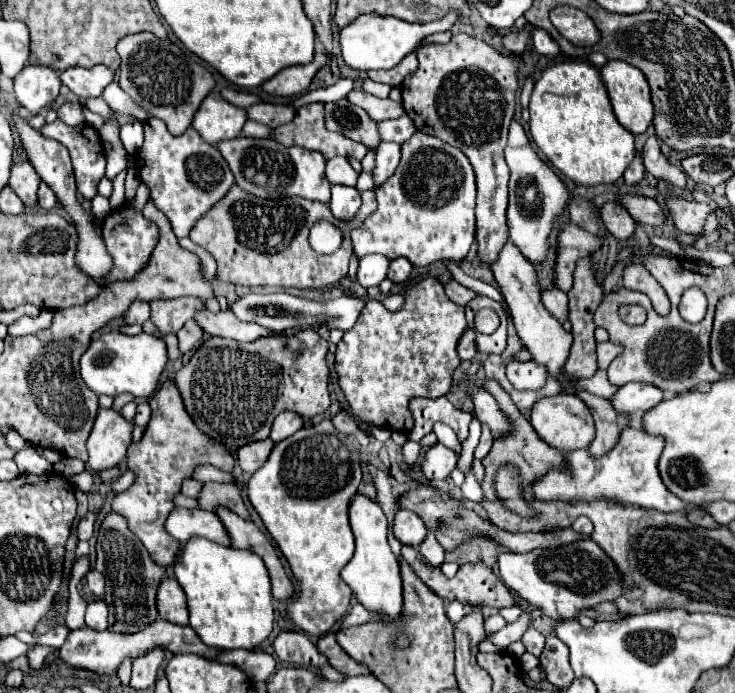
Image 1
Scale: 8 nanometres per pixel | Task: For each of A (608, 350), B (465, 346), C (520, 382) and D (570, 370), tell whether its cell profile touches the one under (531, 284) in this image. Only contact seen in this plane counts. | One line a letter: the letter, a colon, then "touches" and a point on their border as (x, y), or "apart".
A: apart
B: apart
C: touches (542, 364)
D: touches (566, 360)

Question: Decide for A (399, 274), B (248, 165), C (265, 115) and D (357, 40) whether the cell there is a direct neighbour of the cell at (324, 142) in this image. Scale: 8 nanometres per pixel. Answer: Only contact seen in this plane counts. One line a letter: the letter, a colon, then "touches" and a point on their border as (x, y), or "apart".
A: apart
B: touches (299, 145)
C: touches (288, 122)
D: apart

